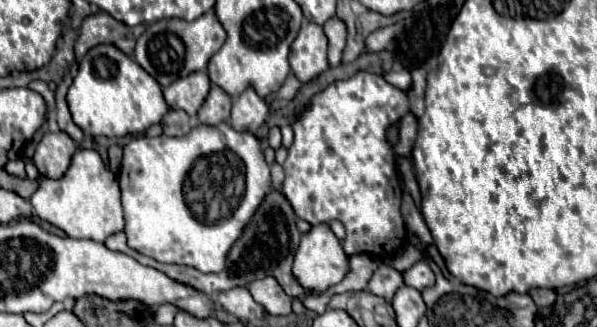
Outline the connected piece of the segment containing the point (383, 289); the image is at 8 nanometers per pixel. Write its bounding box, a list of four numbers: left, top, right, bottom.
[368,266,404,300]

